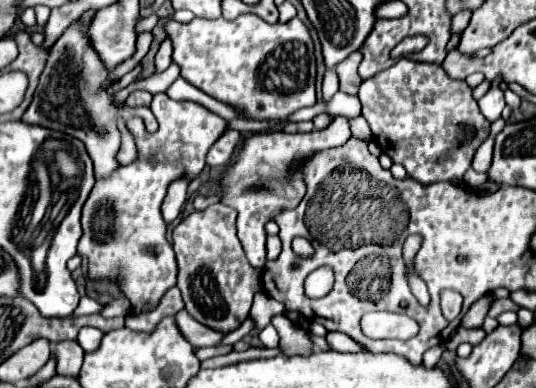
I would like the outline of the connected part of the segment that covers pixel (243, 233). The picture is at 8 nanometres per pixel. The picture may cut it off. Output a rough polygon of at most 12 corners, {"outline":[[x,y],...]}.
{"outline":[[346,117],[310,133],[244,139],[224,173],[252,267],[266,262],[270,217],[306,193],[292,171],[350,137]]}

